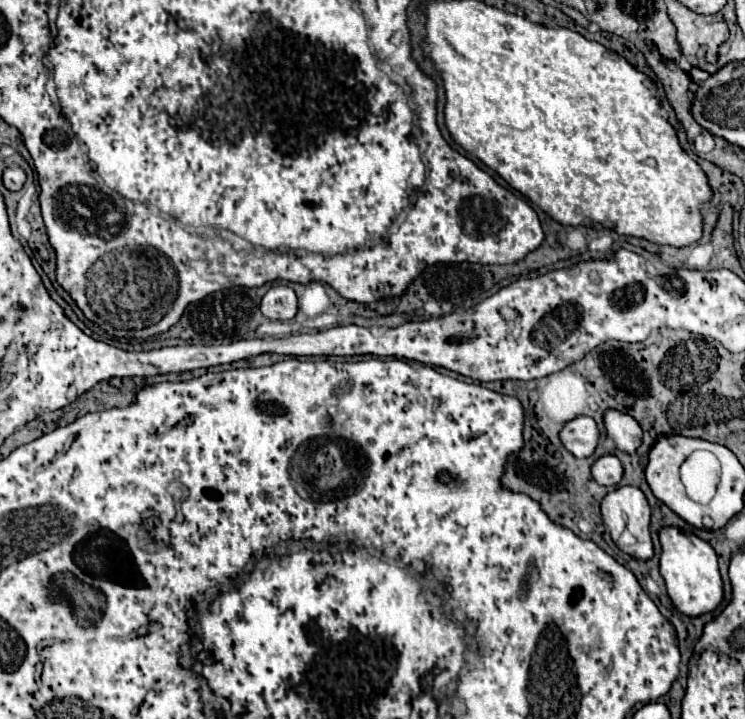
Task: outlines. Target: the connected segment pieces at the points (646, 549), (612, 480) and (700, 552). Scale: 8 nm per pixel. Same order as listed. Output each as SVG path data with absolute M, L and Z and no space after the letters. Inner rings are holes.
M620 487L606 495L602 501L602 521L610 529L614 543L626 529L634 535L636 545L624 547L628 555L640 561L654 557L650 535L650 505L638 487Z
M604 455L592 465L592 475L600 485L616 485L624 475L624 467L616 455Z
M664 527L660 531L660 543L662 543L660 573L668 583L668 595L674 607L688 617L700 617L716 611L724 601L724 587L714 549L694 533L684 533L676 527Z

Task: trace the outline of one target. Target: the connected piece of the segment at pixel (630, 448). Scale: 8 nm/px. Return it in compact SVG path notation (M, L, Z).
M606 411L606 431L608 437L614 439L616 447L628 455L636 453L636 449L642 443L642 429L636 423L634 417L630 415L622 415L618 411Z

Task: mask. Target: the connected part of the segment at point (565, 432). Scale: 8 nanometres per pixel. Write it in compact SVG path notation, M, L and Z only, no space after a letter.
M578 417L562 429L562 443L574 457L590 457L598 445L598 425L592 417Z

